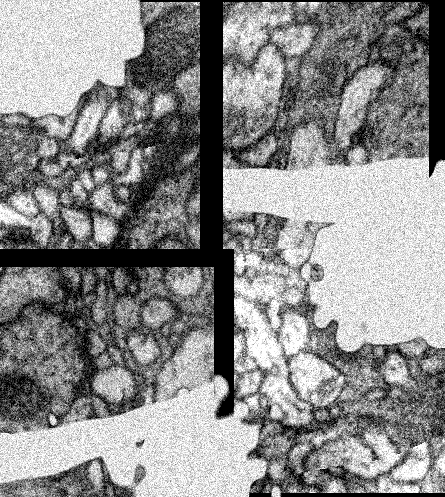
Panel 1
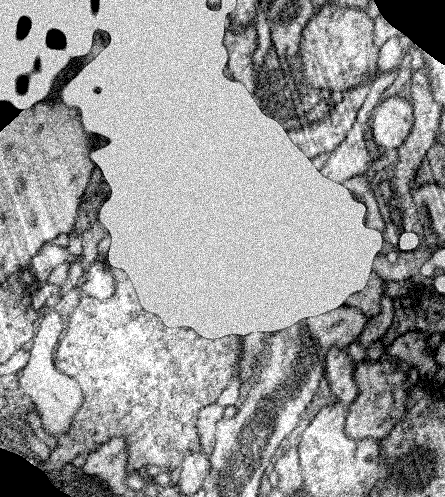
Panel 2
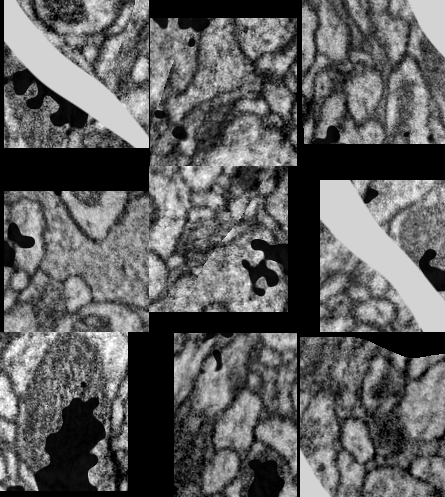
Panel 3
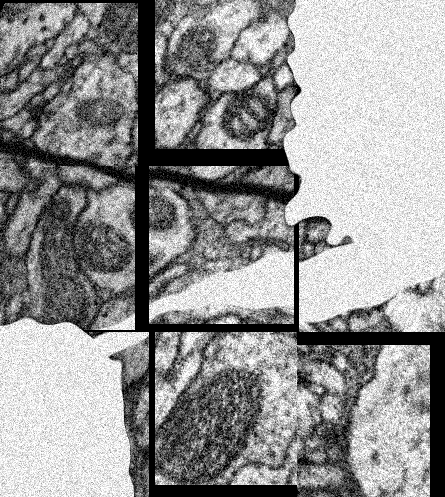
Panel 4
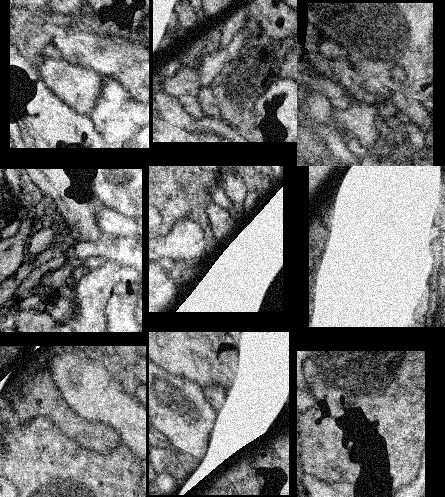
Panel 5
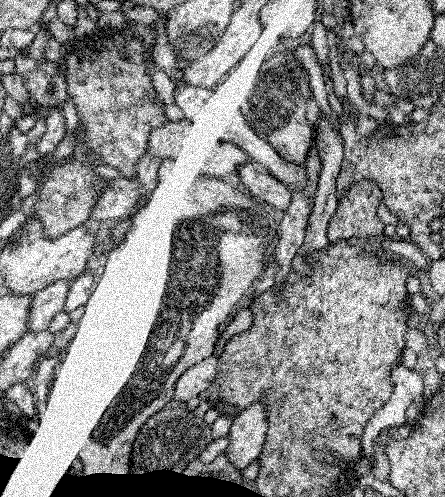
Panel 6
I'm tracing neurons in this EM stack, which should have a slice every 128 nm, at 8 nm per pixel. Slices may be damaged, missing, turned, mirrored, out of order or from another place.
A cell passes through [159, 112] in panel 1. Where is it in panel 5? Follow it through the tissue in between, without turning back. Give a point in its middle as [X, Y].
[329, 50]

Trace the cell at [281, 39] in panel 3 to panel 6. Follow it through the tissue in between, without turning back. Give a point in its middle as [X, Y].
[410, 167]

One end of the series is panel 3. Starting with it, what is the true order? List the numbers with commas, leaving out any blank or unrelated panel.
3, 4, 6, 2, 1, 5

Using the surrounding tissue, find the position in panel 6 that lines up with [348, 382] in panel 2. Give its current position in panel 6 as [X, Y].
[114, 203]

